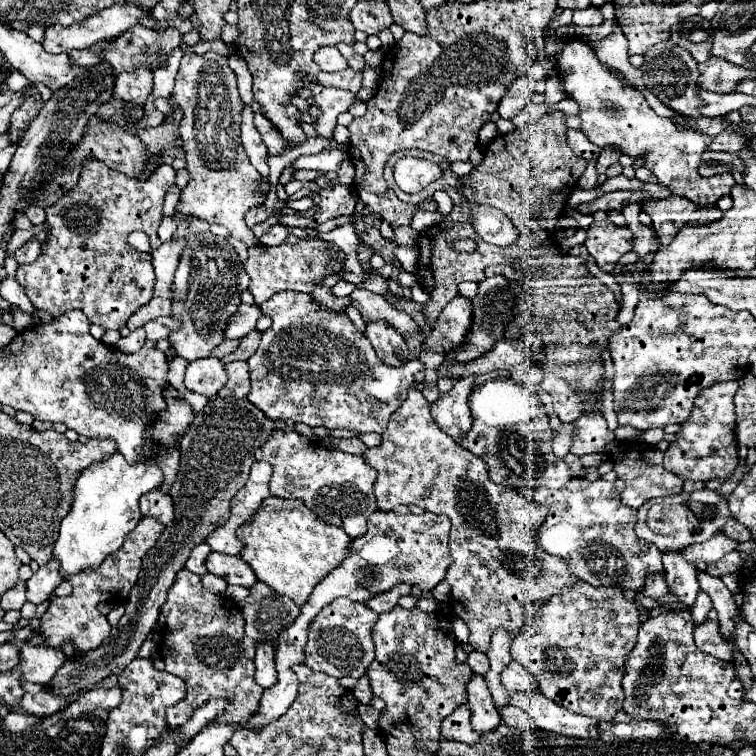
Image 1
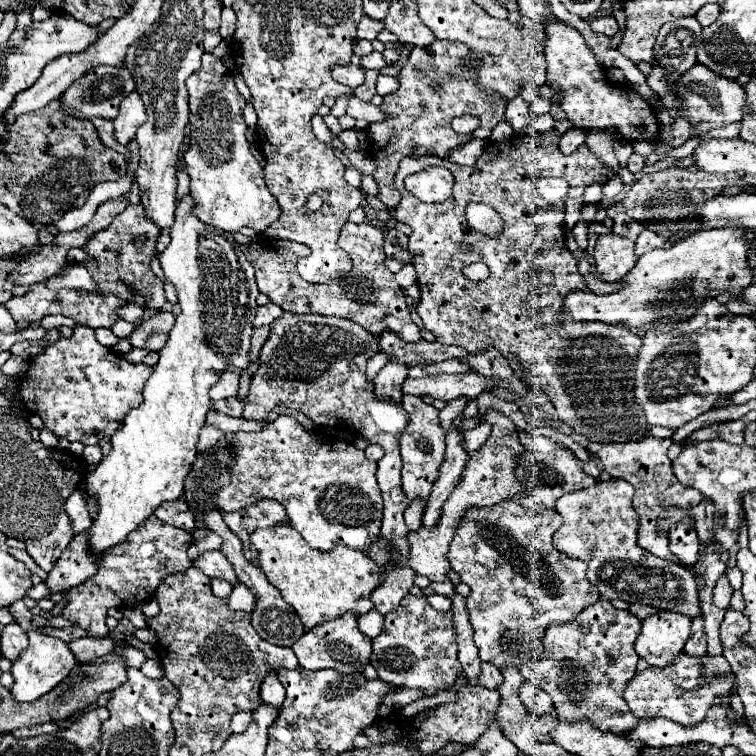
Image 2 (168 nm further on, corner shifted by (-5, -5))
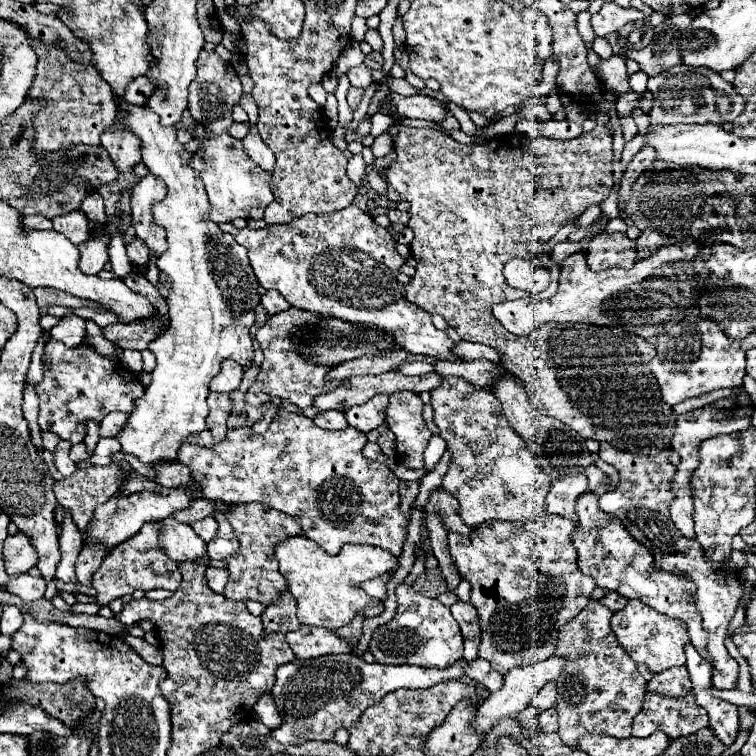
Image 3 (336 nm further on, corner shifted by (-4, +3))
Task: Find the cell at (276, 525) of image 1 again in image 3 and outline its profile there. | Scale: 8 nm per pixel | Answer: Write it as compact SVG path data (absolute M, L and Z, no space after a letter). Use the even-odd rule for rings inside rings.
M290 536L288 540L276 544L274 556L280 564L282 576L288 580L288 592L298 602L298 620L302 624L334 630L348 624L354 614L362 614L368 618L382 614L384 604L368 596L362 590L362 582L398 568L398 558L390 552L384 552L382 548L344 544L344 548L336 556L330 556L306 536Z

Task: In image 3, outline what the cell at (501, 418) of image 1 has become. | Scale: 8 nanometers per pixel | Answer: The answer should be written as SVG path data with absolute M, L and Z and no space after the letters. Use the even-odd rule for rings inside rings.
M580 472L566 474L554 480L546 496L546 512L574 518L574 500L578 498L580 492L584 492L584 488L588 488L588 480L586 480L586 474L580 474Z

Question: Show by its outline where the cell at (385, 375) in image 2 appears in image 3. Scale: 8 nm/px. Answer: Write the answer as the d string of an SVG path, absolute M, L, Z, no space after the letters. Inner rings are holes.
M376 394L366 404L352 406L350 410L346 410L348 426L352 426L356 430L362 430L362 432L378 428L380 424L384 424L388 400L390 400L388 394Z

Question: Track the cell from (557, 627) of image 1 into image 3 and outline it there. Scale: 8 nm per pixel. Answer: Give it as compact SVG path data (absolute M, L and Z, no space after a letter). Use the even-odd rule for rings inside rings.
M592 598L588 606L558 632L556 656L566 660L560 676L556 678L558 734L564 744L572 748L576 748L578 738L588 732L628 738L632 732L632 720L642 708L646 680L638 674L634 660L628 658L628 652L620 648L620 642L610 628L610 618L612 610Z

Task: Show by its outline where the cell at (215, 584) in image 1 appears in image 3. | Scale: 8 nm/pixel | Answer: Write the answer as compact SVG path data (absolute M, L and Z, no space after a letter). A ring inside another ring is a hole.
M208 568L206 570L206 580L208 580L208 586L222 594L224 592L224 584L228 582L228 570L226 568Z

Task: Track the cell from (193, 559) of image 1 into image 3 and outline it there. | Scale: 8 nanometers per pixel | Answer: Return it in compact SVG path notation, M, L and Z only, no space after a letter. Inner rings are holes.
M212 516L204 518L204 520L198 520L196 524L192 524L192 530L204 540L204 542L210 542L214 536L216 536L216 530L218 530L218 524Z

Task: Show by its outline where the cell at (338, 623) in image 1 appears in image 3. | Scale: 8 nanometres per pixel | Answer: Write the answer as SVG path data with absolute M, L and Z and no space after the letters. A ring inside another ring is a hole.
M302 626L294 632L288 632L286 640L298 660L318 658L324 654L346 654L356 652L358 648L358 644L348 644L346 640L340 640L340 636L336 636L336 630L316 626Z

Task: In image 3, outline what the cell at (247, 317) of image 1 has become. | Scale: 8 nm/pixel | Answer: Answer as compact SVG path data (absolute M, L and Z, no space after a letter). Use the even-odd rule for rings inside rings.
M276 290L266 292L266 294L262 296L260 304L266 308L268 314L278 314L278 312L284 312L284 310L290 308L290 304L284 300L284 296L282 296L280 292L276 292Z

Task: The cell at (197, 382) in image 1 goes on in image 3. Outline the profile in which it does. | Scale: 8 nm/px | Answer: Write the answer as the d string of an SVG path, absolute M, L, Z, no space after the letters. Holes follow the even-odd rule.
M226 360L222 364L220 374L210 382L210 392L224 392L230 394L232 390L236 390L240 386L240 378L242 378L244 368L234 362L234 360Z

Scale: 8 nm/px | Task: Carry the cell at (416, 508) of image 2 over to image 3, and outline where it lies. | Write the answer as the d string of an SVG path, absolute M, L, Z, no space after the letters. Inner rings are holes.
M433 435L430 442L428 442L426 452L424 452L424 468L426 468L426 472L430 472L438 464L444 450L446 450L444 439L440 435Z

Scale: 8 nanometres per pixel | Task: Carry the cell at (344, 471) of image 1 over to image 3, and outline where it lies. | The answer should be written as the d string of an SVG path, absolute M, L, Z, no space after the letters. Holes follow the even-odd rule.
M278 406L276 416L272 418L264 434L252 432L252 428L232 428L226 438L214 448L202 448L196 444L184 444L178 452L182 464L186 464L194 480L202 486L204 496L210 500L222 500L226 504L246 504L246 502L264 502L276 510L282 510L294 516L306 538L314 540L328 554L338 554L342 544L370 544L382 550L392 552L394 556L402 554L402 544L406 540L408 518L398 512L400 504L400 480L394 472L376 460L368 460L362 454L366 436L356 428L344 430L324 430L318 428L312 418L302 414L292 414Z

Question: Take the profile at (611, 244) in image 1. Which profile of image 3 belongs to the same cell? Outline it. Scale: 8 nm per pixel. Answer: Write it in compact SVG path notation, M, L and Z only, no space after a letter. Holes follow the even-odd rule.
M600 232L590 240L586 260L594 272L608 270L614 266L632 268L632 264L638 260L636 242L622 232L614 232L614 234Z

